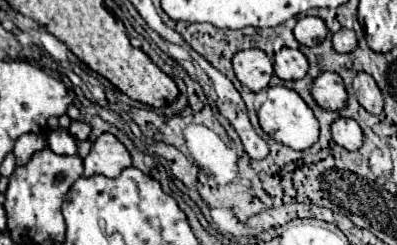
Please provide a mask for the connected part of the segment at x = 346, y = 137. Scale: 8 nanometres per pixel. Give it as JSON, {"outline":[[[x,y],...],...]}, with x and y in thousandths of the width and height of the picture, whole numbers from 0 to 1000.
{"outline":[[[851,478],[836,502],[836,567],[877,616],[902,616],[912,592],[912,527],[892,486]]]}

